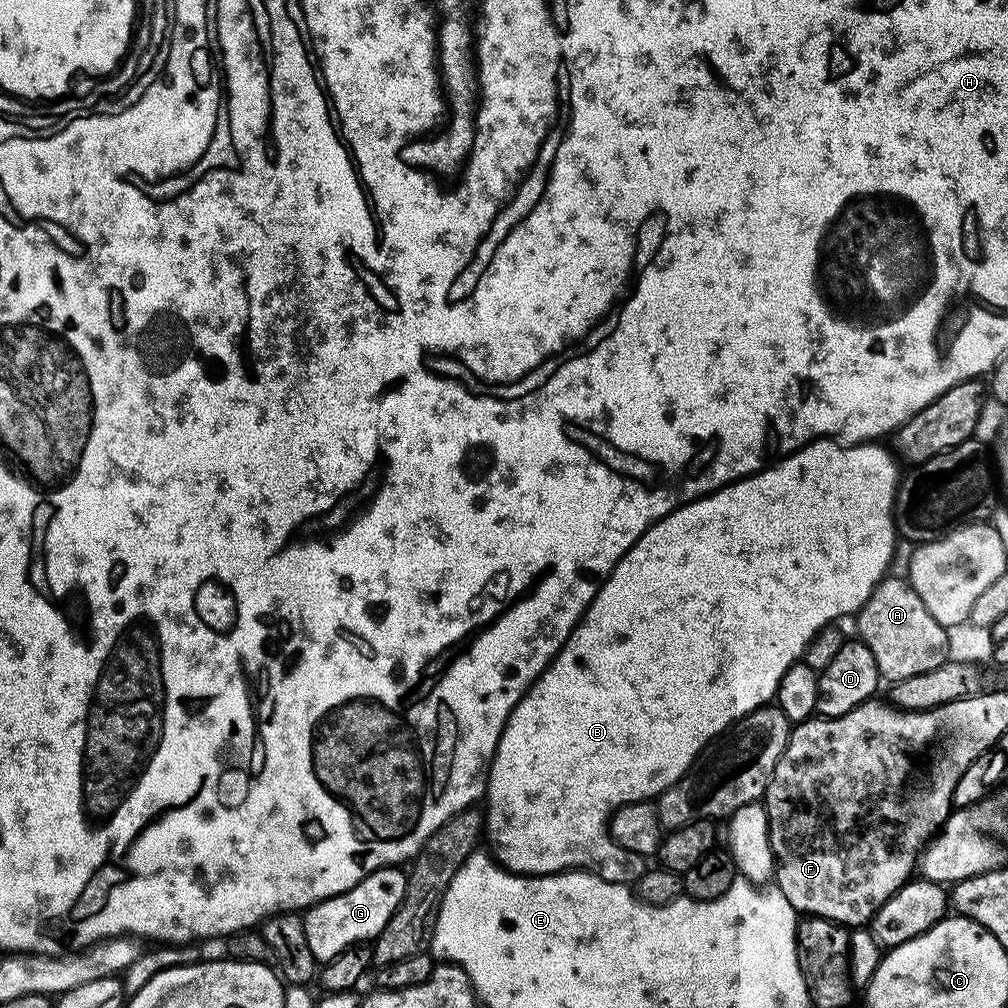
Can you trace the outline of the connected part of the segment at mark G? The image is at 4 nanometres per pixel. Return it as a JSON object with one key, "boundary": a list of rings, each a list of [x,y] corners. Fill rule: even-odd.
{"boundary":[[[396,866],[380,868],[365,876],[350,890],[331,896],[329,900],[319,901],[303,913],[306,942],[310,942],[310,950],[316,961],[332,961],[345,949],[375,941],[376,935],[384,929],[386,922],[390,922],[404,897],[408,878],[400,871]]]}

